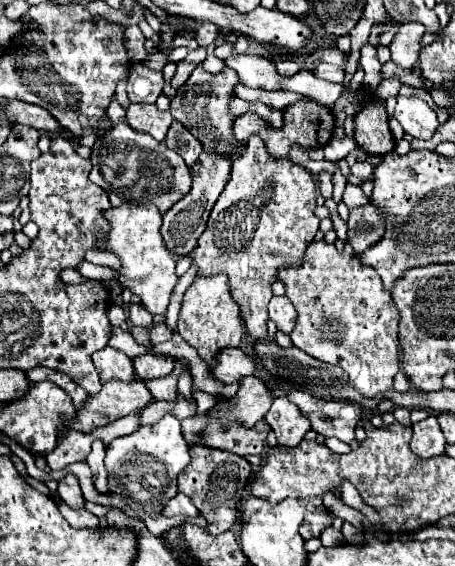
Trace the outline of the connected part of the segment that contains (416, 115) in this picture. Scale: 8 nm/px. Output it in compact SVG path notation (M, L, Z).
M397 98L393 116L413 138L429 140L439 126L437 114L421 98Z

